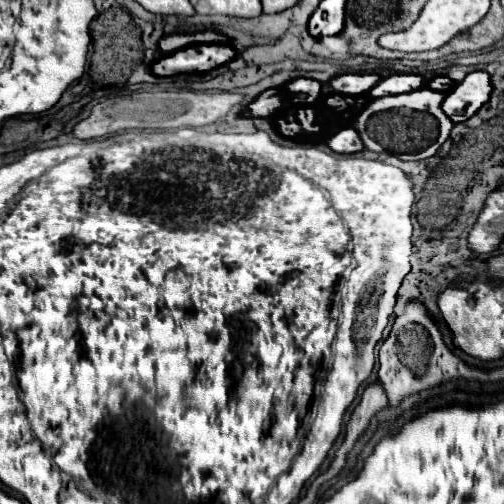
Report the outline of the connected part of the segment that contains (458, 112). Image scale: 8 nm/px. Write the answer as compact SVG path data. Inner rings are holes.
M475 70L447 92L445 100L441 102L441 108L453 120L453 124L459 124L469 120L489 100L489 94L489 74L483 70Z

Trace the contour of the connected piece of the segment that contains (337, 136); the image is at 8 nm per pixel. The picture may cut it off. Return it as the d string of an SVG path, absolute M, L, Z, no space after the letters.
M343 128L343 130L335 132L326 143L337 154L353 154L353 152L361 152L365 148L353 128Z

